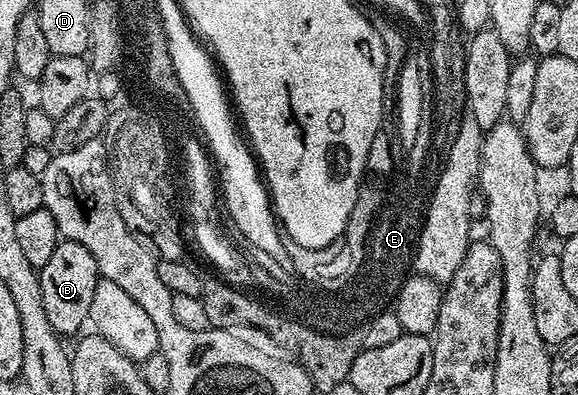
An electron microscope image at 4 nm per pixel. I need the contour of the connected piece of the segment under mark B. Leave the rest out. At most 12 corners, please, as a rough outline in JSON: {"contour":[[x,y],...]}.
{"contour":[[61,238],[39,268],[60,337],[89,322],[101,281],[94,253]]}

